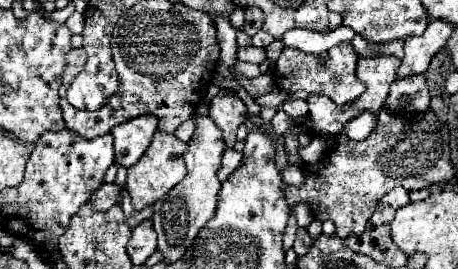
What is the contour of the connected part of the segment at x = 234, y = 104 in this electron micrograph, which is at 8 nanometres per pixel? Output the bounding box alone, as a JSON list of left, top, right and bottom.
[210,95,246,147]

